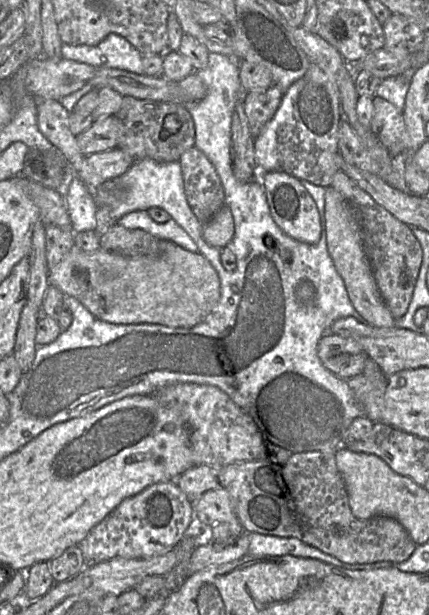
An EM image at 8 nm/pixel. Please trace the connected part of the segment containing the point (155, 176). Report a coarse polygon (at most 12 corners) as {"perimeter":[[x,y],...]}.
{"perimeter":[[136,160],[90,189],[114,224],[133,211],[162,208],[214,267],[221,249],[203,239],[179,161]]}

